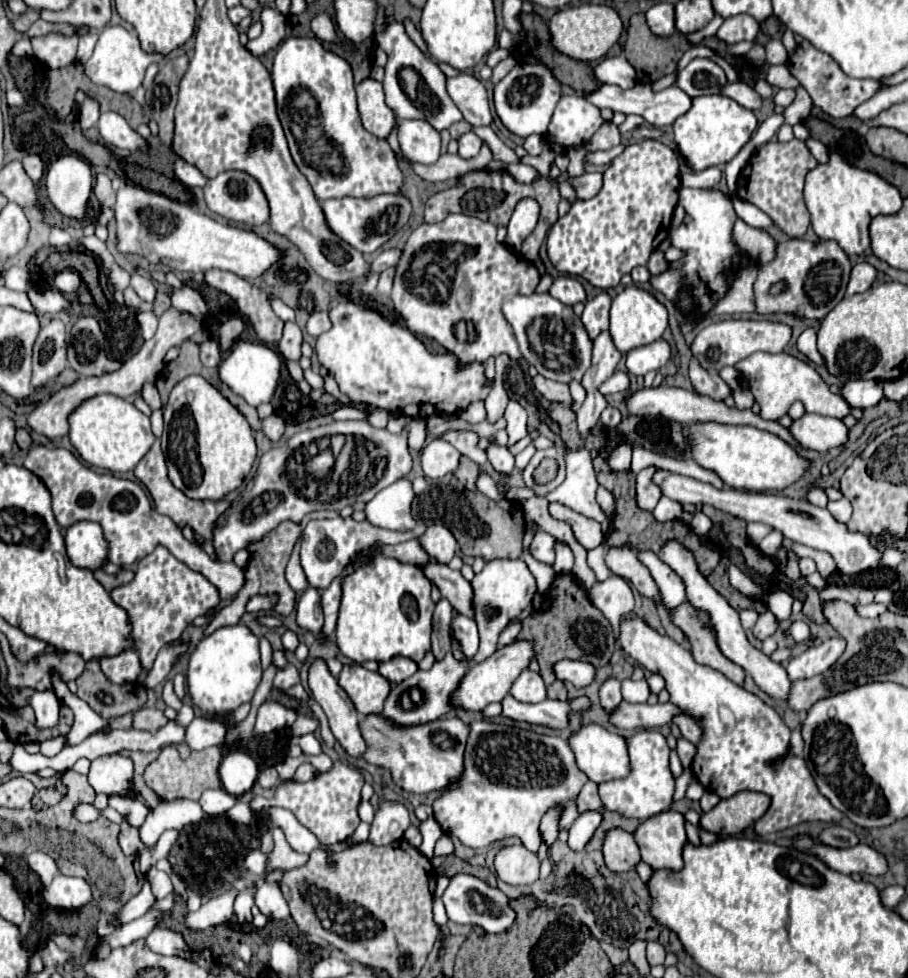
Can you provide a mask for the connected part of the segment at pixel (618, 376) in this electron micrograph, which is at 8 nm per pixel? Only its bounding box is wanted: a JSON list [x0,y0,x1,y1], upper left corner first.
[599,371,630,395]

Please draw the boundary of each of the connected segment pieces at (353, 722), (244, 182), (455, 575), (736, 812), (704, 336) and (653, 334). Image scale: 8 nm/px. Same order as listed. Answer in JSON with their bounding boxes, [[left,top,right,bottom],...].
[[309,660,365,758],[205,170,269,226],[423,564,473,618],[699,792,769,838],[691,320,791,372],[609,286,669,354]]

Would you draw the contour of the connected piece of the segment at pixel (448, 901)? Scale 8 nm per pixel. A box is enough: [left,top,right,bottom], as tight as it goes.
[443,874,517,934]

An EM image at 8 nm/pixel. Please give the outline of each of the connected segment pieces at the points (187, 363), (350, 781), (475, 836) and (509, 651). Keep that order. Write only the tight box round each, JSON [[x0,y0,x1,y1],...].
[[157,340,219,402],[271,762,363,844],[433,720,587,850],[451,640,533,712]]

